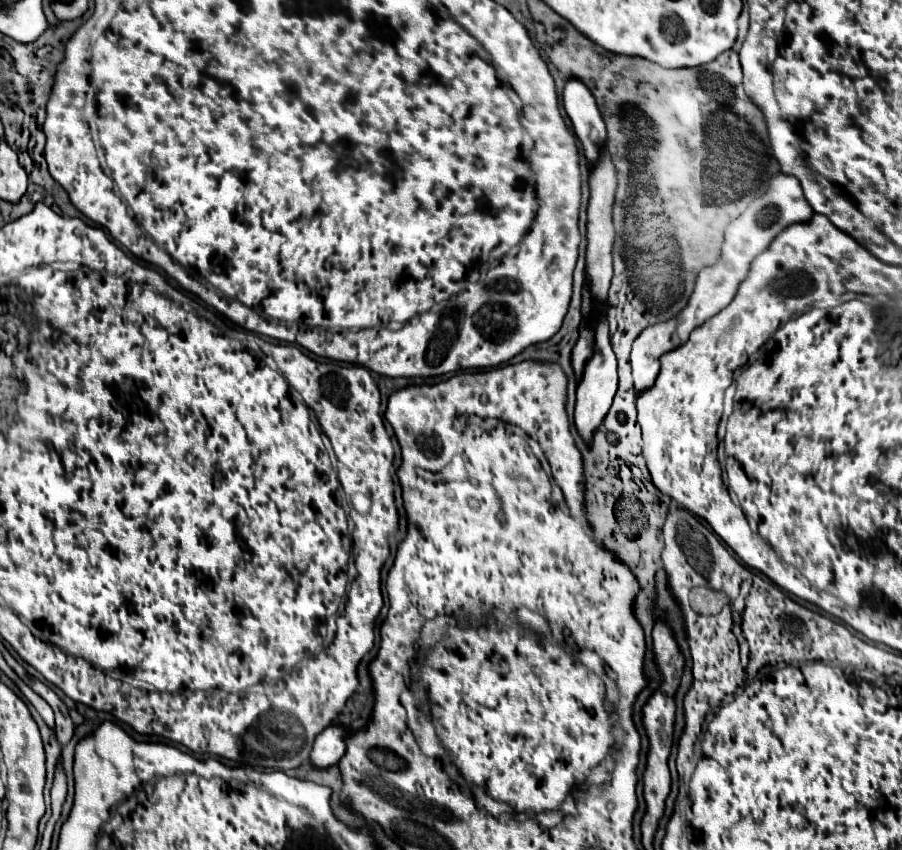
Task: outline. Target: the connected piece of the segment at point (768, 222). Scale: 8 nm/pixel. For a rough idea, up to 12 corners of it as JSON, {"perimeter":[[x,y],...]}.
{"perimeter":[[792,174],[726,228],[720,262],[698,274],[688,306],[632,348],[636,394],[660,356],[732,302],[752,260],[812,208]]}

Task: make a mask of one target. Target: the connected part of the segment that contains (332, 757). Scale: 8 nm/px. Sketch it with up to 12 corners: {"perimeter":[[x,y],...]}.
{"perimeter":[[328,726],[310,752],[318,770],[334,766],[346,752],[348,732]]}

